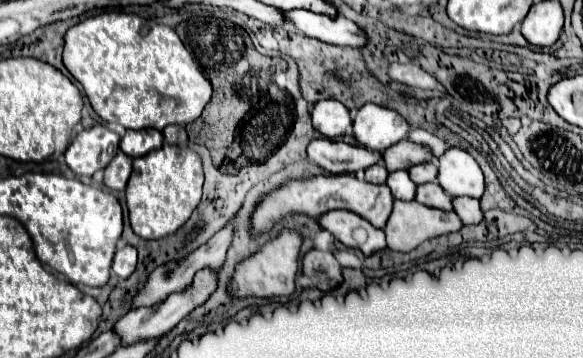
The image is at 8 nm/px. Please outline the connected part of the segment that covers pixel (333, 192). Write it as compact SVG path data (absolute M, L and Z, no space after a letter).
M348 173L316 175L316 177L308 177L308 179L290 179L260 197L260 201L256 203L252 217L250 217L252 235L256 237L258 231L266 231L268 227L280 223L280 219L284 219L284 215L300 213L300 215L318 219L320 215L324 215L330 209L348 209L348 211L360 213L360 217L370 221L374 227L382 229L392 211L392 193L386 185L372 185L372 183L360 181Z

